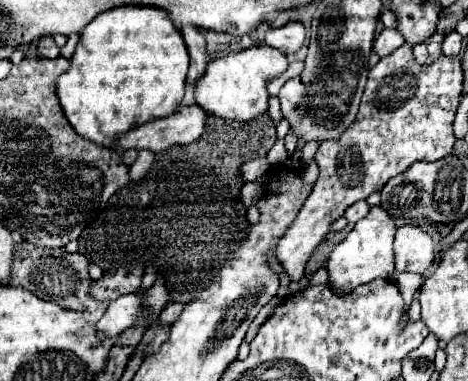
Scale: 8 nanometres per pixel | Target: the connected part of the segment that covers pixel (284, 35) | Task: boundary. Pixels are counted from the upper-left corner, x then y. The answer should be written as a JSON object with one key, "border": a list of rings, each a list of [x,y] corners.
{"border":[[[289,21],[279,29],[269,29],[265,35],[265,45],[279,49],[281,53],[289,55],[299,51],[305,45],[305,27],[301,21]]]}

